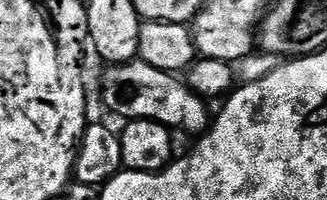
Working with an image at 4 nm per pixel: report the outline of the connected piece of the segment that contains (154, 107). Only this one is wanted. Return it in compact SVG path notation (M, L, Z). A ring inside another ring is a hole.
M139 60L109 65L101 77L101 96L106 108L129 120L141 118L167 126L173 132L185 130L199 136L210 125L209 103L189 88L187 81L165 70L150 68ZM180 81L180 82L179 82Z

